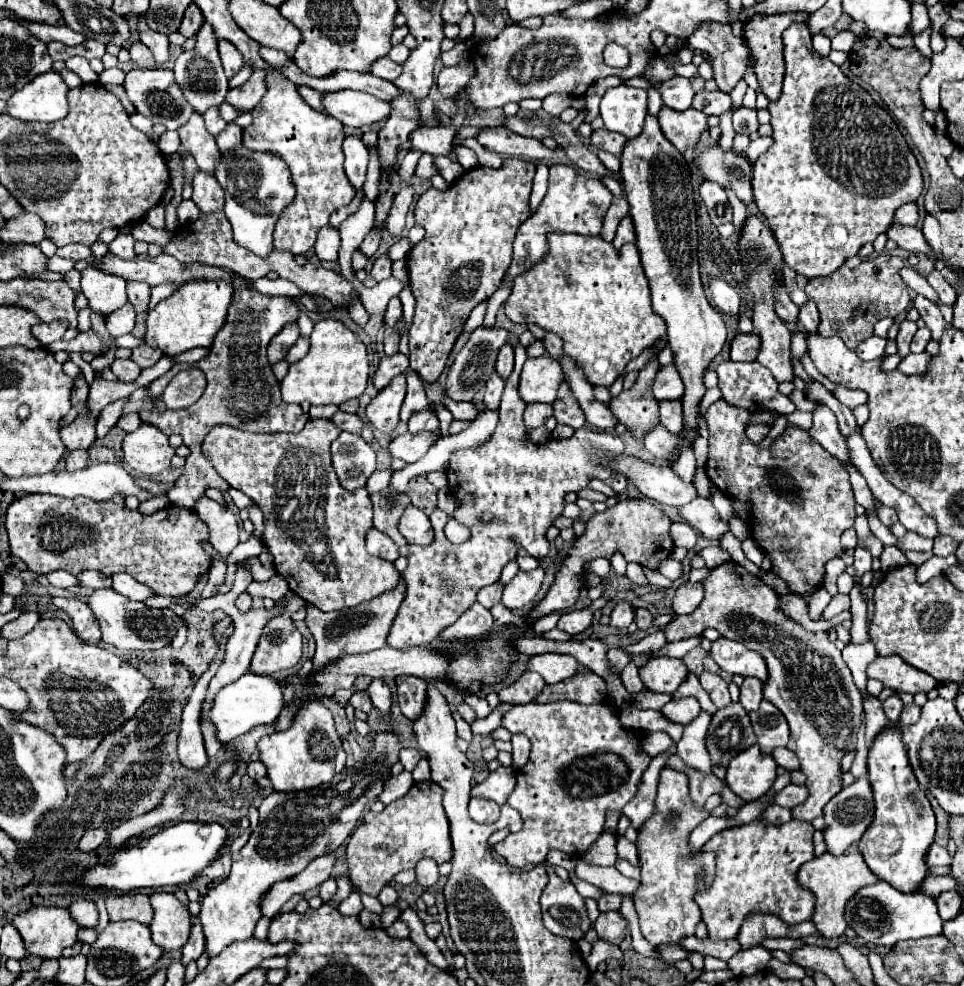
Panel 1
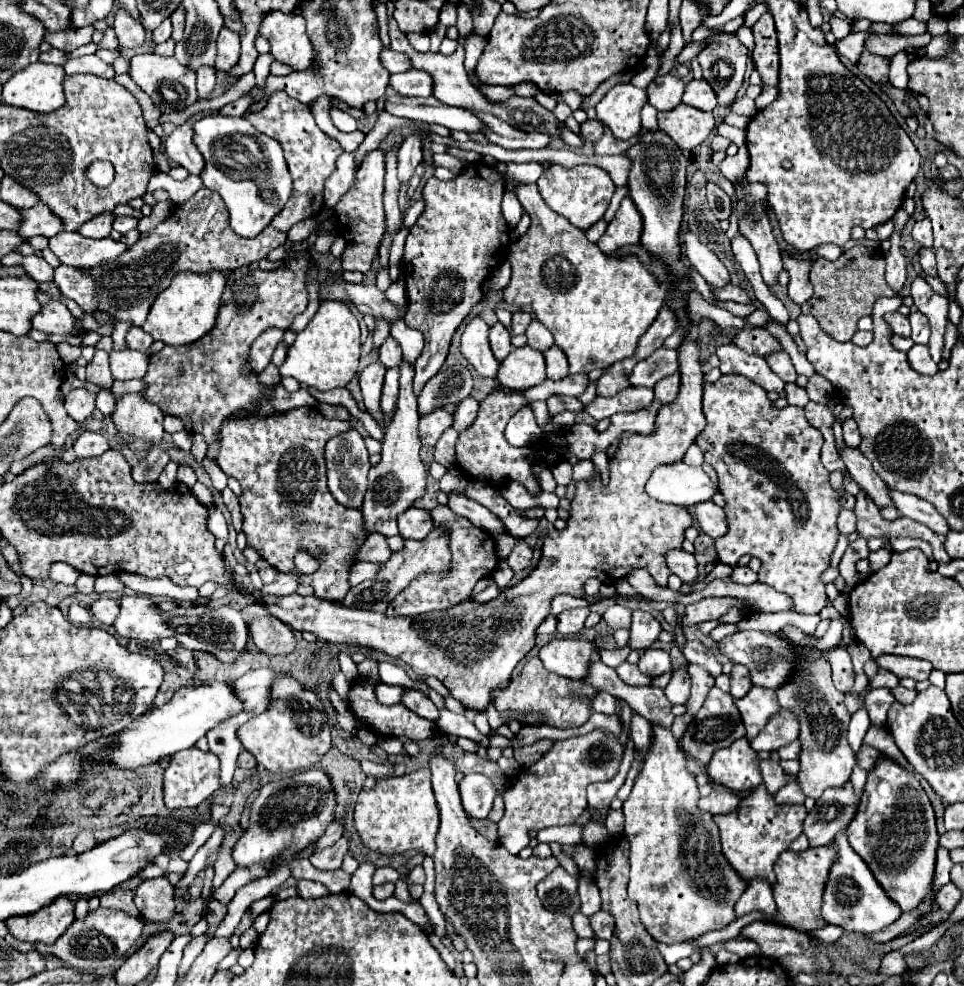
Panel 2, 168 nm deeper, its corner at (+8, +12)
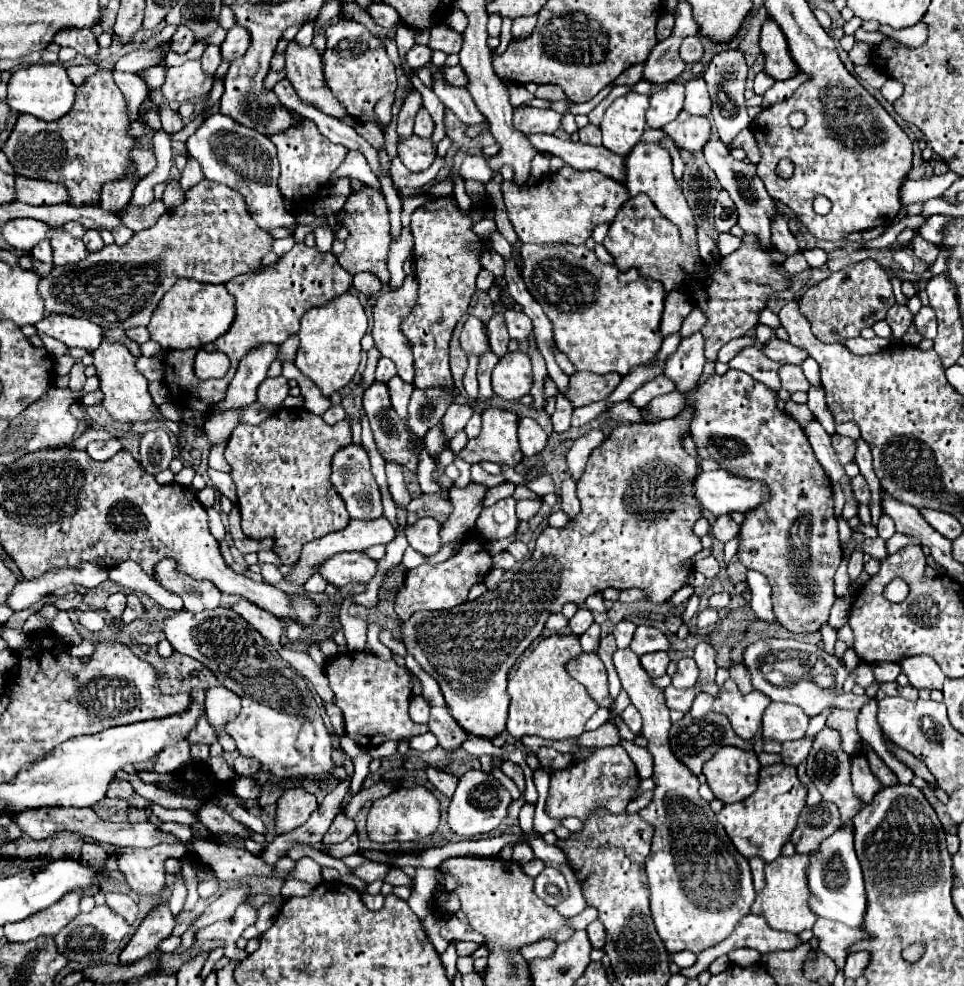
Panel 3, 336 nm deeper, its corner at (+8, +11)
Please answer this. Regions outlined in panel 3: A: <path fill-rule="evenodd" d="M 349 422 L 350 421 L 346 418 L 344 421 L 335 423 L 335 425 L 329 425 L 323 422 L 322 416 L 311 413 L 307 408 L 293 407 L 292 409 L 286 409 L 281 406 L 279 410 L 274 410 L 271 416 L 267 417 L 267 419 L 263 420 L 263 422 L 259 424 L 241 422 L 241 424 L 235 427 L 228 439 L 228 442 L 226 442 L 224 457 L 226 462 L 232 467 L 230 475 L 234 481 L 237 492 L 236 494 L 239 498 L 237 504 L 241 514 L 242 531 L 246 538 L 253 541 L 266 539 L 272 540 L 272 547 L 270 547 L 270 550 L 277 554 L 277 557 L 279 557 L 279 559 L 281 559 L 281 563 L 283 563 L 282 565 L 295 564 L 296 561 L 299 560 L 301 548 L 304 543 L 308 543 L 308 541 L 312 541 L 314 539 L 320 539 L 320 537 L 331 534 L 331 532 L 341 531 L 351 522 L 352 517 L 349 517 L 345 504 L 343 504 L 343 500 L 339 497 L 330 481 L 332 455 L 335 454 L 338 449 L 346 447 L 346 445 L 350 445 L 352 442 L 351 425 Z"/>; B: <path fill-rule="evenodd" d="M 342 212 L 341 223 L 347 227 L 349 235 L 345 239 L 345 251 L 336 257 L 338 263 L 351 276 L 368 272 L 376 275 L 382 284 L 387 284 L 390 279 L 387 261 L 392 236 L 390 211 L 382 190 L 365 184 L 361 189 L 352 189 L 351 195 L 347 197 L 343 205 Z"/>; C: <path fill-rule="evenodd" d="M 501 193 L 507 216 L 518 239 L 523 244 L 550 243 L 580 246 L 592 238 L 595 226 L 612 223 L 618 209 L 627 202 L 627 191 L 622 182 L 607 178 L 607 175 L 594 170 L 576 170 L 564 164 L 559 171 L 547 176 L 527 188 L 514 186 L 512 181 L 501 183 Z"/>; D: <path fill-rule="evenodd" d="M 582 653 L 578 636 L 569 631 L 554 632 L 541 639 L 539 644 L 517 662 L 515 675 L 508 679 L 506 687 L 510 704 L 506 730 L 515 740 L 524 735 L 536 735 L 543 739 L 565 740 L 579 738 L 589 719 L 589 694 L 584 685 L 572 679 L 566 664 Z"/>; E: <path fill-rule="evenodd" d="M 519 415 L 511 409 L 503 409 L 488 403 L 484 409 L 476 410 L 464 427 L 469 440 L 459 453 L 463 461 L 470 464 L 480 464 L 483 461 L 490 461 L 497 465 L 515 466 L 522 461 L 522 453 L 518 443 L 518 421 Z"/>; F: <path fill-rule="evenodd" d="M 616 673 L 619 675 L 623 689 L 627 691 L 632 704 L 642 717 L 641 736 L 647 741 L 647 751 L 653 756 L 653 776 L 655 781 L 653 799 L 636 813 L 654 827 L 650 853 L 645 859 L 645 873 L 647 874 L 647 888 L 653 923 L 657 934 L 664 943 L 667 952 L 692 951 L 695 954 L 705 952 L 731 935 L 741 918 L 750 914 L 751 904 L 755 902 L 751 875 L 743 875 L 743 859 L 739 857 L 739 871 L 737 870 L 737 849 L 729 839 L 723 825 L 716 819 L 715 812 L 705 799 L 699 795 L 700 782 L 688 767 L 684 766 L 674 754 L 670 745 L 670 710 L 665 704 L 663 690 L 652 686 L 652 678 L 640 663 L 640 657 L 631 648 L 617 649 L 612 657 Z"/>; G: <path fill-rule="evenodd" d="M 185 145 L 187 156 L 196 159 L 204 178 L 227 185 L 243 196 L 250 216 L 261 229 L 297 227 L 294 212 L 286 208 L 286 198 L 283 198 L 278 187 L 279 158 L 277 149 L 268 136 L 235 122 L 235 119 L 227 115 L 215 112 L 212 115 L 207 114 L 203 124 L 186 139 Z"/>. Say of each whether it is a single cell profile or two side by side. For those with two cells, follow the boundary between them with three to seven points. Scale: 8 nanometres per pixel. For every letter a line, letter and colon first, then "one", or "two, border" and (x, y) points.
A: one
B: one
C: one
D: one
E: two, border (480, 410), (480, 433), (469, 439)
F: one
G: one

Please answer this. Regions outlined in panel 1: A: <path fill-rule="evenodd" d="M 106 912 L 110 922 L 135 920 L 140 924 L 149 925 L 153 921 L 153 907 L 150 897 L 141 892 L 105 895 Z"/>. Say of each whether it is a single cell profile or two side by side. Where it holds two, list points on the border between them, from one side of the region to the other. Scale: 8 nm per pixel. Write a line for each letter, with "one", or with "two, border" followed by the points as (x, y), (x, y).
A: one

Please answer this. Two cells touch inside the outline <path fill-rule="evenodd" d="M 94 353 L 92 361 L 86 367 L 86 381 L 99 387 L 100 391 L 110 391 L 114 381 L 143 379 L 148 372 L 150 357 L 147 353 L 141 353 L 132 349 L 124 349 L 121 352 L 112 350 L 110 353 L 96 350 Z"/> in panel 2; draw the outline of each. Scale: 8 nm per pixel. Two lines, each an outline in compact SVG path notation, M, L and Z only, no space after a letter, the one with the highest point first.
M132 349L121 352L112 350L110 356L110 369L114 381L143 379L148 372L150 357Z
M105 351L94 352L91 362L87 364L86 381L99 387L100 391L110 391L114 379L110 369L110 356Z

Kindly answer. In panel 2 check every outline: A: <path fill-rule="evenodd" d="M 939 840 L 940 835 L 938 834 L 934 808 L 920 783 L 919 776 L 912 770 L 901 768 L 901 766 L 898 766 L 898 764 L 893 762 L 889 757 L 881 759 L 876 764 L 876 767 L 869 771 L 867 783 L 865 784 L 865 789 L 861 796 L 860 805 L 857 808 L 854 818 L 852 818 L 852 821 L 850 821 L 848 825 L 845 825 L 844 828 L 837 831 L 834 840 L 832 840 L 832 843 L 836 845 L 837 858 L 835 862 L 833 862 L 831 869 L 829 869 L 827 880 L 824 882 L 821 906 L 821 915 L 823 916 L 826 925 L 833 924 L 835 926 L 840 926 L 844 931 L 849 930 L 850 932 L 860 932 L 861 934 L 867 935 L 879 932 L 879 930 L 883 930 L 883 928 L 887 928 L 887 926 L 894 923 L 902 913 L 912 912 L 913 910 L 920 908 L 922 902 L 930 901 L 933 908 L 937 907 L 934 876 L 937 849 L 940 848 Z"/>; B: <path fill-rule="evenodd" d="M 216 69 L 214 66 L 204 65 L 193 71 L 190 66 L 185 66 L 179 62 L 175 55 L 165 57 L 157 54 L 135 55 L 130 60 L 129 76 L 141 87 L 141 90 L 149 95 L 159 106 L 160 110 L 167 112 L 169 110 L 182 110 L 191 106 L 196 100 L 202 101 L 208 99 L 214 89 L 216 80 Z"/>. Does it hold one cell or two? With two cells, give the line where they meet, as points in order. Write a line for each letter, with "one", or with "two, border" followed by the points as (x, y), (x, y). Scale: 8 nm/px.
A: two, border (848, 825), (845, 832), (848, 843), (869, 868), (883, 892), (902, 912)
B: two, border (196, 71), (195, 86), (198, 99)

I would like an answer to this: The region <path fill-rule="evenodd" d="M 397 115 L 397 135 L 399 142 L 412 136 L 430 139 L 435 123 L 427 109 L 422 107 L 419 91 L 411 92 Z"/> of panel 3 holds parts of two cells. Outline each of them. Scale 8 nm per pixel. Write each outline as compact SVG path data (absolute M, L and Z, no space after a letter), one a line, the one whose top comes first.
M419 91L411 92L406 98L396 120L399 142L414 136L413 127L415 116L417 116L417 112L419 112L422 106L422 98Z
M421 106L421 109L417 112L417 116L415 116L413 127L414 136L418 136L423 139L430 139L434 128L435 123L433 122L433 118L429 115L427 109Z

